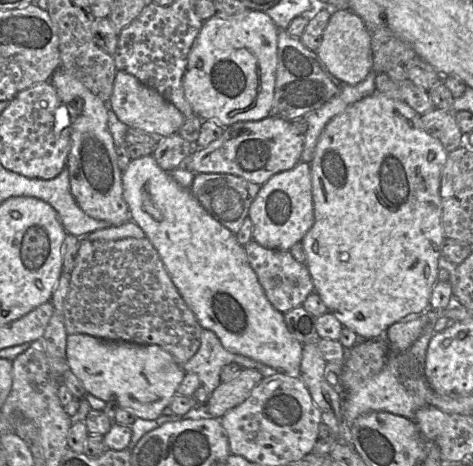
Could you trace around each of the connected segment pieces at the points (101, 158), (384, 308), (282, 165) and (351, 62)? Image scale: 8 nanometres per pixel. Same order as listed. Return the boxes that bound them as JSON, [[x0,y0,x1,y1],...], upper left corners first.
[[49,68,130,226],[302,91,448,339],[183,115,304,185],[315,10,372,85]]

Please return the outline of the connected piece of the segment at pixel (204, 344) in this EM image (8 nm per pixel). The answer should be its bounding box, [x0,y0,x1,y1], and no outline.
[182,328,281,398]

